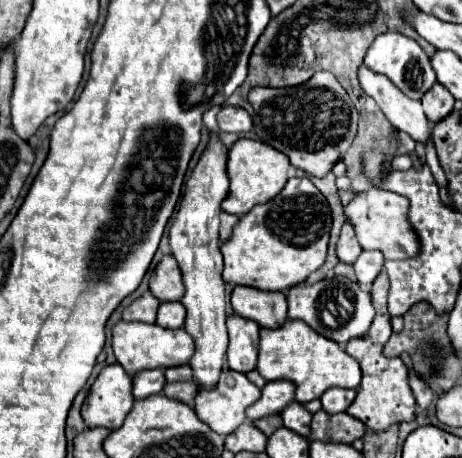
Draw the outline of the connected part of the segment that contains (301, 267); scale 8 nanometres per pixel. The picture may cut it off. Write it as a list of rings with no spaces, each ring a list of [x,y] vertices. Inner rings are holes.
[[[306,176],[290,178],[272,202],[254,206],[248,214],[244,214],[234,226],[230,238],[222,242],[224,280],[232,286],[240,284],[280,292],[306,282],[306,278],[326,260],[330,224],[330,206],[320,190]],[[286,218],[292,218],[292,222],[288,224]]]

